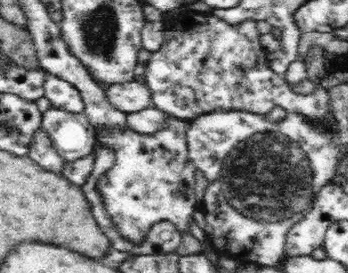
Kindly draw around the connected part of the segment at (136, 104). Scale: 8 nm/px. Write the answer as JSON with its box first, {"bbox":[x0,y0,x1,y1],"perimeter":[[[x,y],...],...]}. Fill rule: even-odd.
{"bbox":[105,81,153,113],"perimeter":[[[138,81],[111,84],[105,91],[105,100],[115,110],[132,113],[153,107],[150,102],[149,87]]]}

